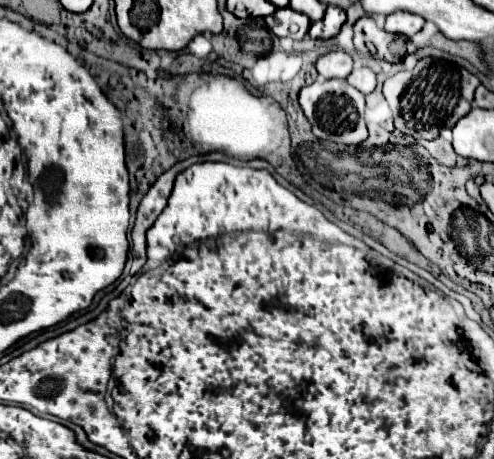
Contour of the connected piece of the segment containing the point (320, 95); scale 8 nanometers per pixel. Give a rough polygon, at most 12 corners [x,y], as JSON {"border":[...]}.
{"border":[[370,68],[316,80],[298,102],[316,138],[360,146],[368,138]]}

